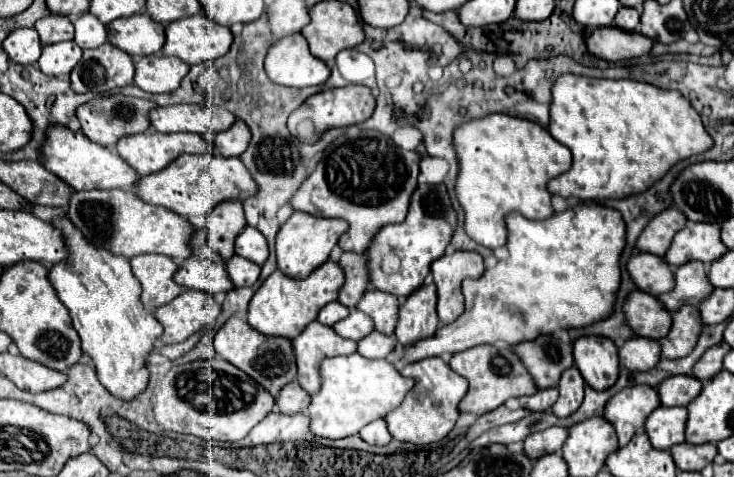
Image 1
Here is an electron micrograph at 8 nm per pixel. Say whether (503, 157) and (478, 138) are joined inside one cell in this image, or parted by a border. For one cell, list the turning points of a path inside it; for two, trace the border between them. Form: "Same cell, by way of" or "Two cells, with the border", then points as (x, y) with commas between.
Same cell, by way of (490, 144)

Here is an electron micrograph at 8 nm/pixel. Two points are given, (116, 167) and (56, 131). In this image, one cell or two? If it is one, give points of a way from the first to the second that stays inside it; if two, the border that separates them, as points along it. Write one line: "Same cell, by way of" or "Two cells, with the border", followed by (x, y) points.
Same cell, by way of (98, 155)

